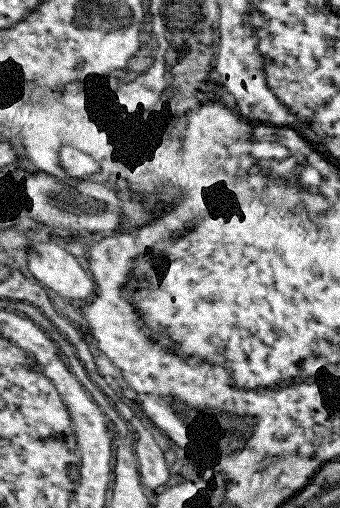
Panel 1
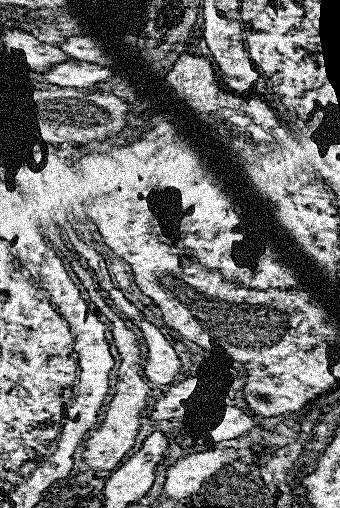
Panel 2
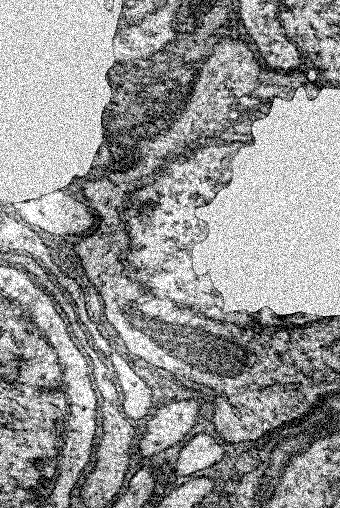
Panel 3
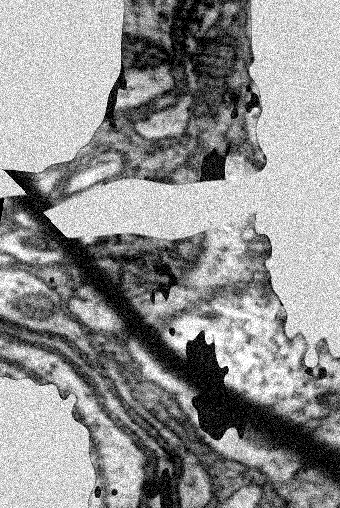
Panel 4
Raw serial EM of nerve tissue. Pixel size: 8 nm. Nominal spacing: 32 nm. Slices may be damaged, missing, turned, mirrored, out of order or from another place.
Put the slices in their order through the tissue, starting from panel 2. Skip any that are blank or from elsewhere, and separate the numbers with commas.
2, 3, 1, 4

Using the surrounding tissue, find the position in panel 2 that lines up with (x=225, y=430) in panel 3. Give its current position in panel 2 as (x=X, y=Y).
(x=262, y=402)

